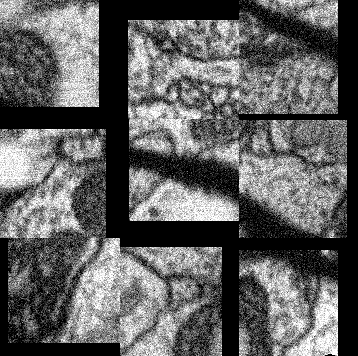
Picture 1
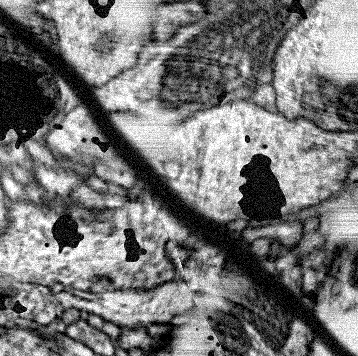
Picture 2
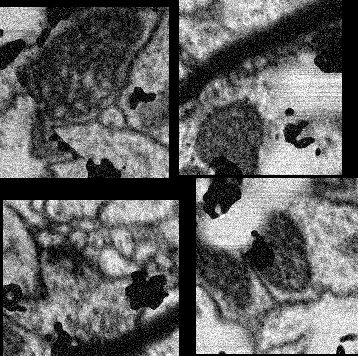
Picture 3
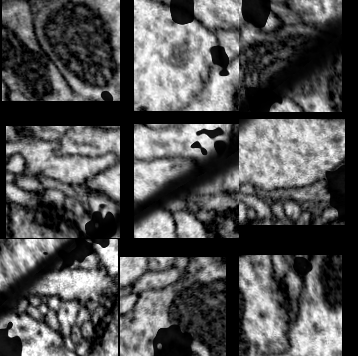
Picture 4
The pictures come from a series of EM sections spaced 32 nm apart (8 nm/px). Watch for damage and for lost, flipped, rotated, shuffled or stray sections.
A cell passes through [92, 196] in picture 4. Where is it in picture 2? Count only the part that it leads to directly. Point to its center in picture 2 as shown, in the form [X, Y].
[121, 172]

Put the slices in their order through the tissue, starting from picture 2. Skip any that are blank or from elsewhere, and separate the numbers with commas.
2, 1, 4, 3

